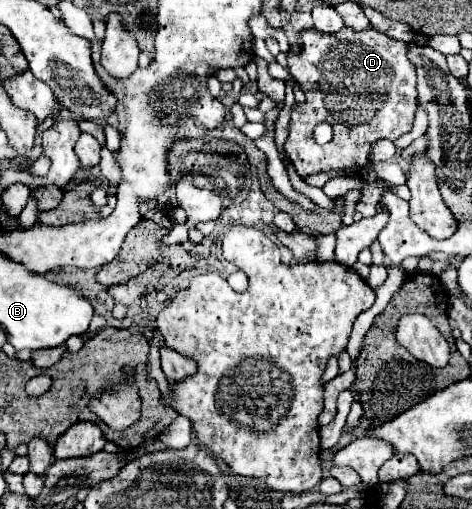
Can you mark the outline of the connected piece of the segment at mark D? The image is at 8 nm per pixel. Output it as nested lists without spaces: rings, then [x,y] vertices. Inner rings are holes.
[[[343,27],[341,31],[327,35],[317,29],[307,29],[301,35],[303,51],[299,57],[287,55],[289,71],[305,91],[305,103],[295,103],[291,113],[291,131],[285,141],[285,153],[293,161],[301,177],[309,177],[323,171],[341,169],[345,175],[357,175],[361,171],[361,159],[367,161],[369,145],[377,139],[391,139],[411,131],[417,111],[417,75],[413,63],[407,59],[407,43],[395,41],[375,29],[353,31]],[[321,121],[333,127],[333,139],[327,145],[313,147],[313,129]]]

